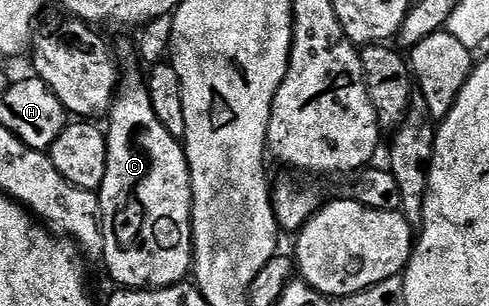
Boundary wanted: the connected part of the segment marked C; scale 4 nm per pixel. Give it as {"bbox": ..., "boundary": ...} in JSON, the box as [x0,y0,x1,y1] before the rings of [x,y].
{"bbox":[99,68,193,290],"boundary":[[[137,68],[124,69],[120,77],[117,90],[113,98],[113,106],[107,113],[109,128],[105,132],[107,142],[107,174],[103,174],[103,182],[99,189],[99,199],[101,202],[101,233],[105,243],[103,261],[105,268],[109,271],[111,279],[125,290],[148,290],[150,288],[169,288],[172,284],[180,284],[192,273],[193,270],[193,187],[191,186],[191,174],[189,173],[189,163],[185,157],[185,149],[182,141],[176,136],[172,136],[155,118],[155,109],[151,107],[151,98],[145,88],[146,77]]]}

